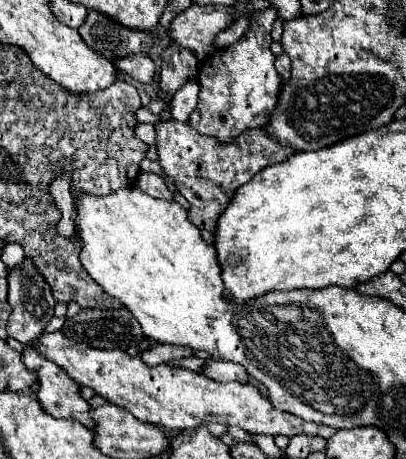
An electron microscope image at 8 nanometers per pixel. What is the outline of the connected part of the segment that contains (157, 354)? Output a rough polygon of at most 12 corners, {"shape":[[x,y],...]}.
{"shape":[[155,344],[139,356],[149,366],[191,356],[191,348]]}

